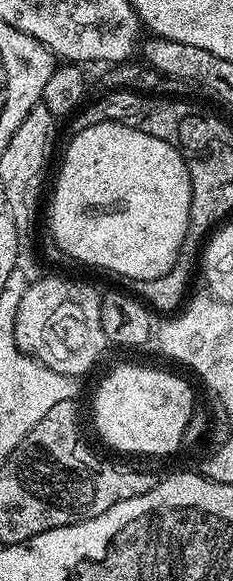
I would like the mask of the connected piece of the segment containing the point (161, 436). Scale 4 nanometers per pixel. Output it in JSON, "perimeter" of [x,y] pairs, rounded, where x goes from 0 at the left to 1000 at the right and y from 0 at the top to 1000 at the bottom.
{"perimeter":[[[494,630],[408,671],[408,740],[528,781],[734,781],[785,761],[837,713],[837,678],[768,644],[665,630]]]}

